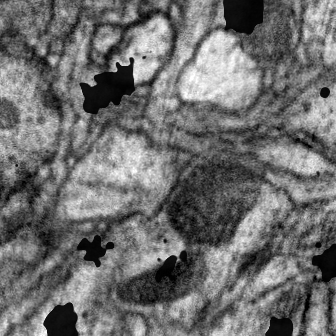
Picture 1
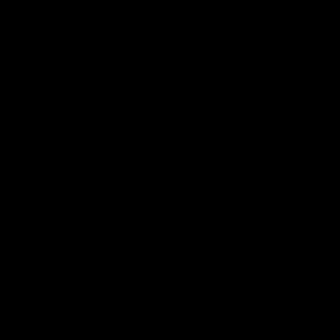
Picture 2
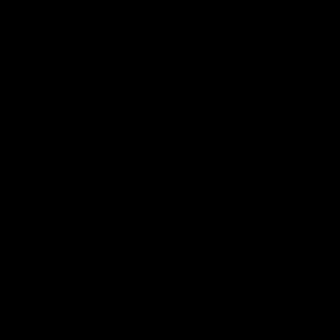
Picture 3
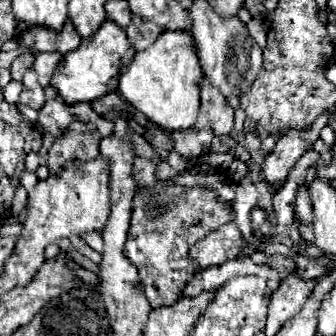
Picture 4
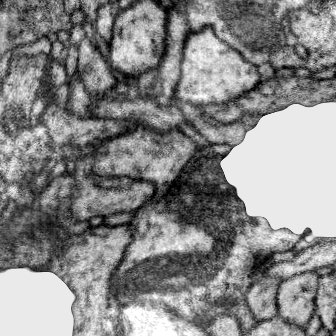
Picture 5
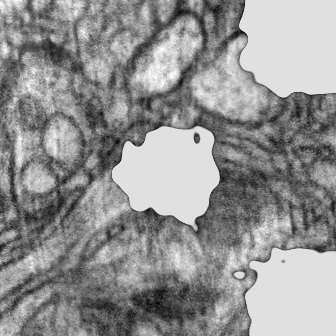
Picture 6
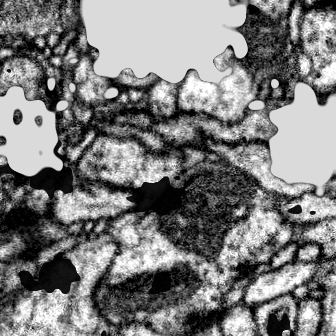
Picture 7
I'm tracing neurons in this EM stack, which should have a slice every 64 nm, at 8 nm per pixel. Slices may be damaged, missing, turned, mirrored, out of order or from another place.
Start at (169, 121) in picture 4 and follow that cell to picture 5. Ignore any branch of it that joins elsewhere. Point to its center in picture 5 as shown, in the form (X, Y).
(216, 75)

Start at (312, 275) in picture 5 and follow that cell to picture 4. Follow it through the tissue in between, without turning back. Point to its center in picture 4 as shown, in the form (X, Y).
(234, 325)

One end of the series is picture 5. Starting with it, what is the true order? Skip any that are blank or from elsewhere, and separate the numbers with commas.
5, 7, 1, 6, 4

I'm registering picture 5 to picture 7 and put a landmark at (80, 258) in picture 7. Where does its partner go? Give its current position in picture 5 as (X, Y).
(89, 253)

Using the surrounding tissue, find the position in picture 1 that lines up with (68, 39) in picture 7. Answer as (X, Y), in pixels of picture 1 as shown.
(64, 39)

